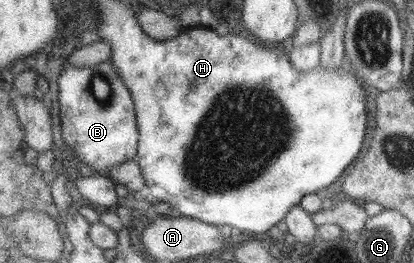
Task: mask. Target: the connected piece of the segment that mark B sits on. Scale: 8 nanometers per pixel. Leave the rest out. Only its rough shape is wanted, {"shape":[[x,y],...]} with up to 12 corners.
{"shape":[[110,62],[64,64],[60,124],[84,172],[138,155],[134,99]]}

